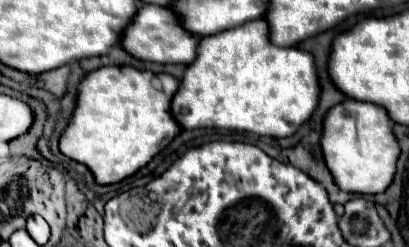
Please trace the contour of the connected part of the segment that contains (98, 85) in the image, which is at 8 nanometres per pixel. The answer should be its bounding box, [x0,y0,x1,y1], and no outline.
[58,66,180,184]

